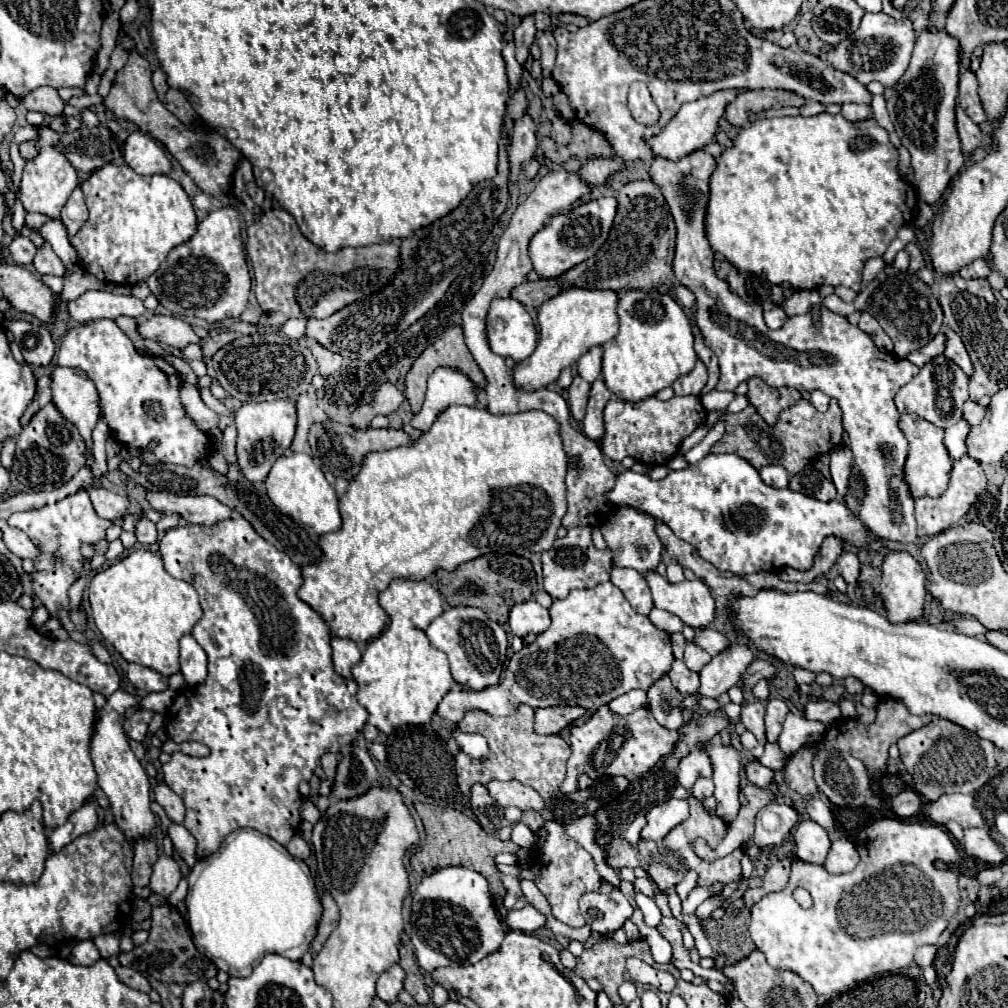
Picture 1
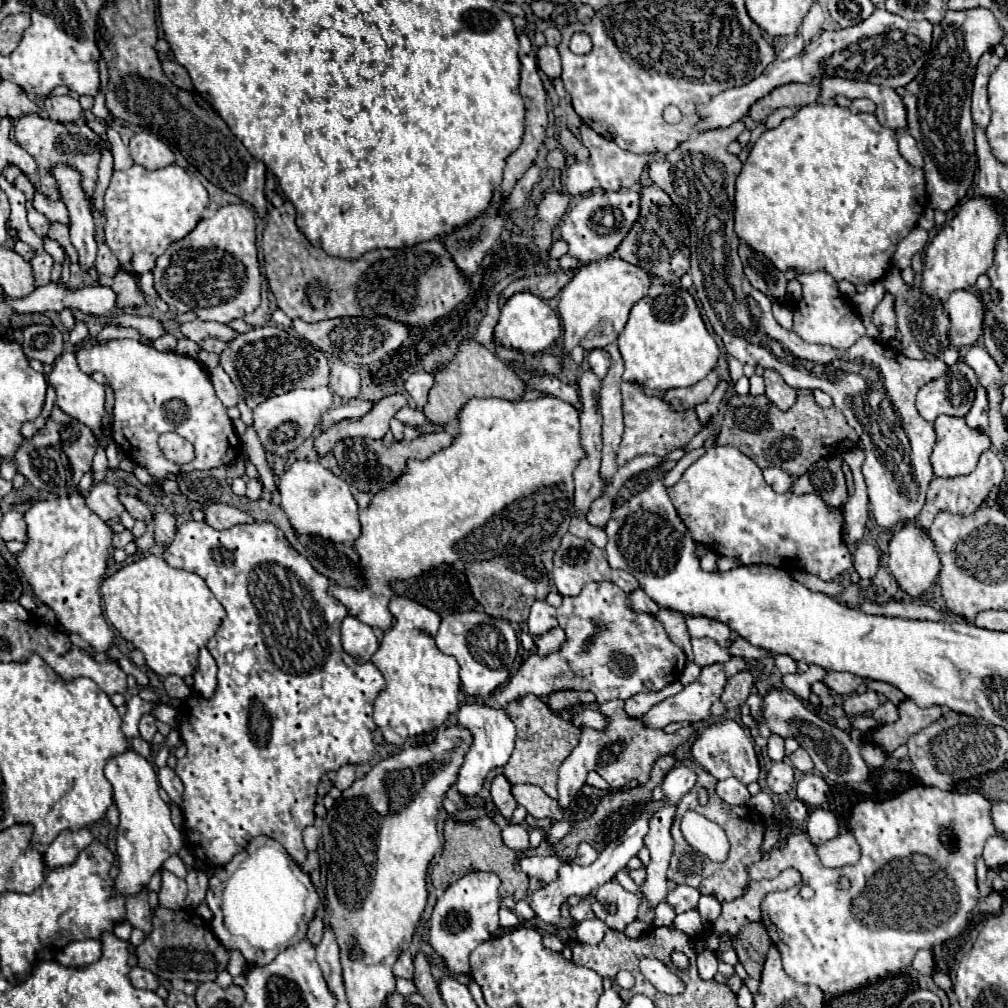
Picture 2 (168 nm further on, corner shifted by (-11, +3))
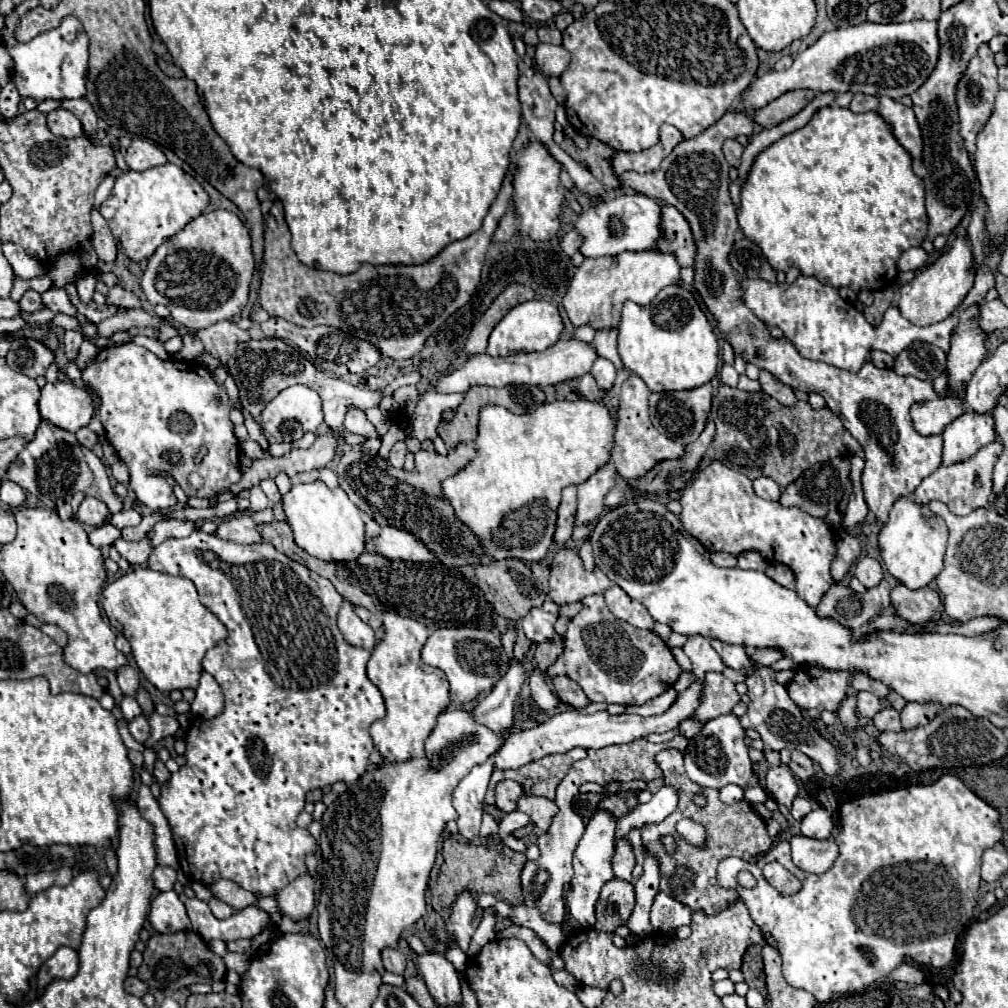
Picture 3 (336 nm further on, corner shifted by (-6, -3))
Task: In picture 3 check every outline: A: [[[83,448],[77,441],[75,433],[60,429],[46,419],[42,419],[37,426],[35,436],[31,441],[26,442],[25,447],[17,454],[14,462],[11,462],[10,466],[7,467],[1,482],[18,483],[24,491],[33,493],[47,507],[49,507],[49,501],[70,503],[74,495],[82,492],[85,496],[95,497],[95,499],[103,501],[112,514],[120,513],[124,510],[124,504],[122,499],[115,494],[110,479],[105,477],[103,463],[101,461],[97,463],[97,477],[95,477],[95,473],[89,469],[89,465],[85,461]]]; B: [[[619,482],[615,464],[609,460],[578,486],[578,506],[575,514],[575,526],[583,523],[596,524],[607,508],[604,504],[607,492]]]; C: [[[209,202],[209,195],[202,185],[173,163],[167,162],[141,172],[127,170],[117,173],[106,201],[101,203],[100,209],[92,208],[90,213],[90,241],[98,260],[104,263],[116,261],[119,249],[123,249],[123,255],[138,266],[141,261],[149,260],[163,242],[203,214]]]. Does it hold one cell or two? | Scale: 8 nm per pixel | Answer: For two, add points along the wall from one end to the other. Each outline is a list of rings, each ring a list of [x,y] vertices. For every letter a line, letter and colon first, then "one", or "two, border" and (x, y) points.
A: one
B: one
C: two, border (97, 210), (100, 212), (119, 248)

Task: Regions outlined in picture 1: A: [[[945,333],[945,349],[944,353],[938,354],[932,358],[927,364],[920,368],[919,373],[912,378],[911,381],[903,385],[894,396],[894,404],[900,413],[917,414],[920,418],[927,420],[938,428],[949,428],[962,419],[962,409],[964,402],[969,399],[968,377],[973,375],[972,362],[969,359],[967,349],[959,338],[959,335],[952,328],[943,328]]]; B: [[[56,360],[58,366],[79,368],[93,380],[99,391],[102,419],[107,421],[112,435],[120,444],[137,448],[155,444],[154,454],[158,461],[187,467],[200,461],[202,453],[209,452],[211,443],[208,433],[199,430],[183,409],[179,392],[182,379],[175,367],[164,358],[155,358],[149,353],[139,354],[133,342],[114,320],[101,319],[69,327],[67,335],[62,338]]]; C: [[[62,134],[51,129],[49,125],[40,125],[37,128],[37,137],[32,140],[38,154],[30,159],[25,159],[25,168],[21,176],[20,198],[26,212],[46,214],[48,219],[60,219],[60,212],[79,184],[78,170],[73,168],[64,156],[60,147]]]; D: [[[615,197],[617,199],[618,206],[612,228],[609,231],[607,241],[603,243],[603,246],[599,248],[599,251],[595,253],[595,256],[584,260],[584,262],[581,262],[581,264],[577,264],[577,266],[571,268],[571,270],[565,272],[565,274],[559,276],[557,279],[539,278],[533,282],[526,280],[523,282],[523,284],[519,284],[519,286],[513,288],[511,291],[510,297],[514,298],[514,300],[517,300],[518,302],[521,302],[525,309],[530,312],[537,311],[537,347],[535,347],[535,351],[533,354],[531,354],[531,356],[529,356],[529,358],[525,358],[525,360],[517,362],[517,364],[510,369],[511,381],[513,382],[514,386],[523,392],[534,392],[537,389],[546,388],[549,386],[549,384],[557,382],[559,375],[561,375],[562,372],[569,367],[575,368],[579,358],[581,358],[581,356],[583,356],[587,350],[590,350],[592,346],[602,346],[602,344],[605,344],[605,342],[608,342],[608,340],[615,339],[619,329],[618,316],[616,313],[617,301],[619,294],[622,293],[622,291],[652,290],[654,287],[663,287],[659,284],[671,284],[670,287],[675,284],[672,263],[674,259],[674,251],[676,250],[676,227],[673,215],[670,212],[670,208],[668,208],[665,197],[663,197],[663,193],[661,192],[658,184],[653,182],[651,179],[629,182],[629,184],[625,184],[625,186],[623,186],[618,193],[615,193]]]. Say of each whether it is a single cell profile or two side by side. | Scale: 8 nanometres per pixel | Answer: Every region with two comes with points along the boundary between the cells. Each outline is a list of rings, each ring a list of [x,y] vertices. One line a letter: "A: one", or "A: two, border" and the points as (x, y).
A: two, border (943, 354), (956, 364), (968, 376)
B: one
C: one
D: two, border (618, 294), (609, 289), (598, 290), (569, 287), (548, 299), (537, 311)

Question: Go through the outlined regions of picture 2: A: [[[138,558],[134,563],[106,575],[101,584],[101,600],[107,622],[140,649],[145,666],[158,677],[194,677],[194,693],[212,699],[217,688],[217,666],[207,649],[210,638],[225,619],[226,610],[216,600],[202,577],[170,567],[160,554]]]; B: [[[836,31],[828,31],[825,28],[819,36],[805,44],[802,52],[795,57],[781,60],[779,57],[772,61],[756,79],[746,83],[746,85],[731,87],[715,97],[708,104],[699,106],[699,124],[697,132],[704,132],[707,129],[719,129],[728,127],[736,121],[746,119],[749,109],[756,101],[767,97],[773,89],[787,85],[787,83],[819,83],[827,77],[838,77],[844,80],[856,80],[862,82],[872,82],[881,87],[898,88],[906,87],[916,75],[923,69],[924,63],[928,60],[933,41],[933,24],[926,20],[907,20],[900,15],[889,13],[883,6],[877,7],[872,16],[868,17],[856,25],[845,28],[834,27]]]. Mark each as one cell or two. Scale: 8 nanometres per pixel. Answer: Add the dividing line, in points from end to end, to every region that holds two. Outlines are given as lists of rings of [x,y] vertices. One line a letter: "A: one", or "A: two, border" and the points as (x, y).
A: two, border (206, 648), (204, 647), (198, 653), (197, 665), (193, 675)
B: one

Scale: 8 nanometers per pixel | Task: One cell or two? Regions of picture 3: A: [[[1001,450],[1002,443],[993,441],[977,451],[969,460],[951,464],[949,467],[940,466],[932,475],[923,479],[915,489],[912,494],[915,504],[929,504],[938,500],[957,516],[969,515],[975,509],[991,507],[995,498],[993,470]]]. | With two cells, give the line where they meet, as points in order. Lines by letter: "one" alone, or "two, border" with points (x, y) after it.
A: one

